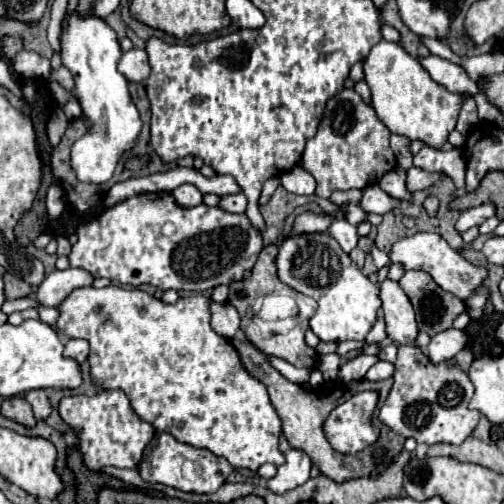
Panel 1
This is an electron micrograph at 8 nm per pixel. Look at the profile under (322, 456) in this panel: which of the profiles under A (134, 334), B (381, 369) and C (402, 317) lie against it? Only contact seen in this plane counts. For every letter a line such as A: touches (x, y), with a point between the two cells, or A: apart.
A: touches (261, 383)
B: touches (376, 381)
C: apart

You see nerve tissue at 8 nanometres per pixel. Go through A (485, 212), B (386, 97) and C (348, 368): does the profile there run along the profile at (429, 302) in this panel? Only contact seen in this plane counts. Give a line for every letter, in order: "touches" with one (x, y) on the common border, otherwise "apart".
A: apart
B: apart
C: apart

